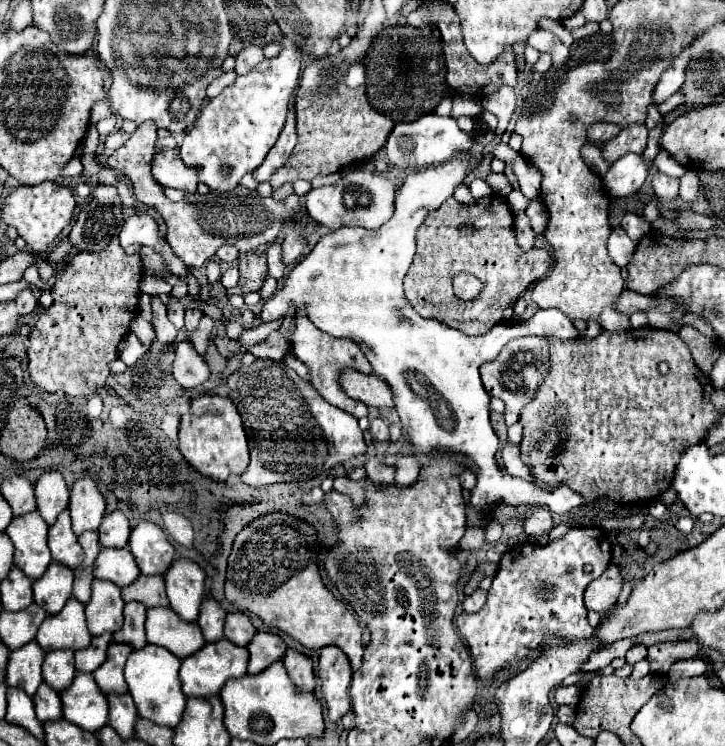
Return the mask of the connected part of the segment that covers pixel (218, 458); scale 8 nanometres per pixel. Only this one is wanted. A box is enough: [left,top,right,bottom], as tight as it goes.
[179,393,249,481]

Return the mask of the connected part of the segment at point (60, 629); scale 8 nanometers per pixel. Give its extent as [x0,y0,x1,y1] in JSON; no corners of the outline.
[35,597,91,653]

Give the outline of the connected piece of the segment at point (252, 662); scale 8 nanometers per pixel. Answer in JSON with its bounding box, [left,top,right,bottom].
[247,631,287,675]

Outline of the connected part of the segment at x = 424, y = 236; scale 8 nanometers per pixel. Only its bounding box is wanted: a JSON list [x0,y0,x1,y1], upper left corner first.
[405,195,553,335]

